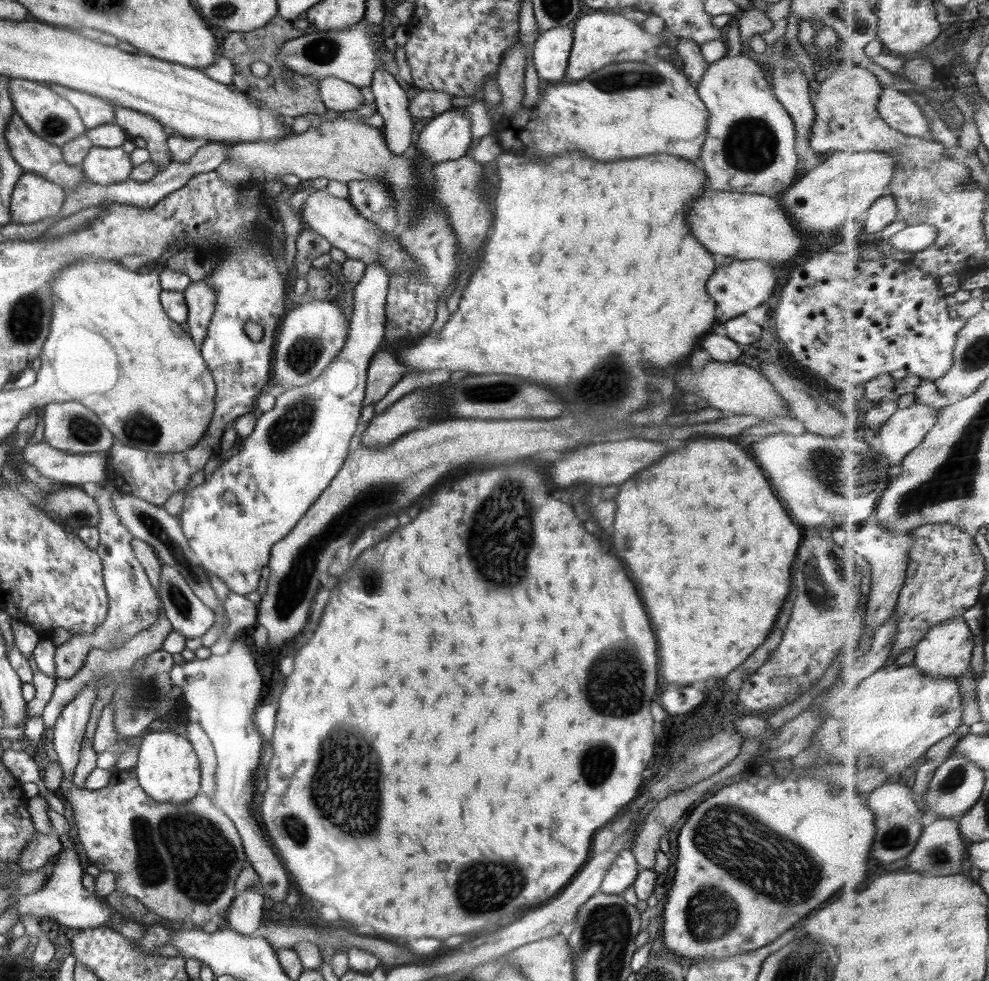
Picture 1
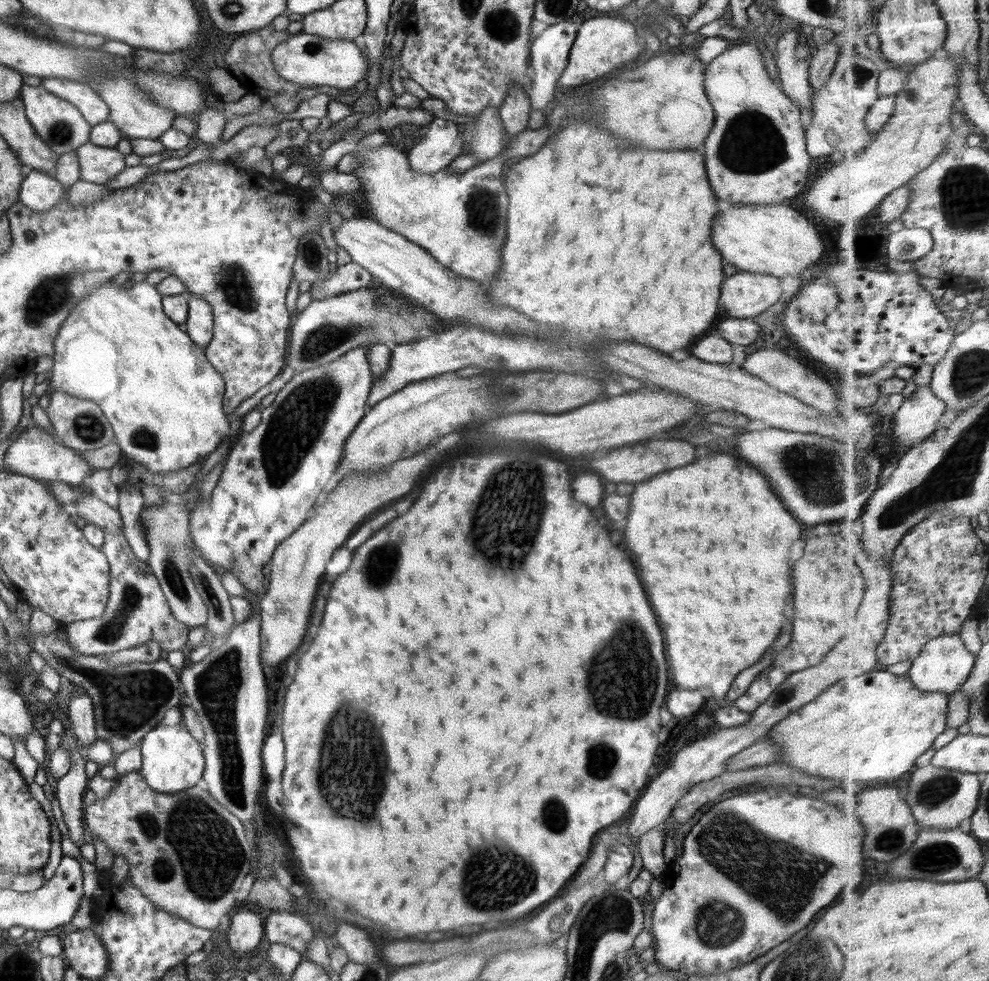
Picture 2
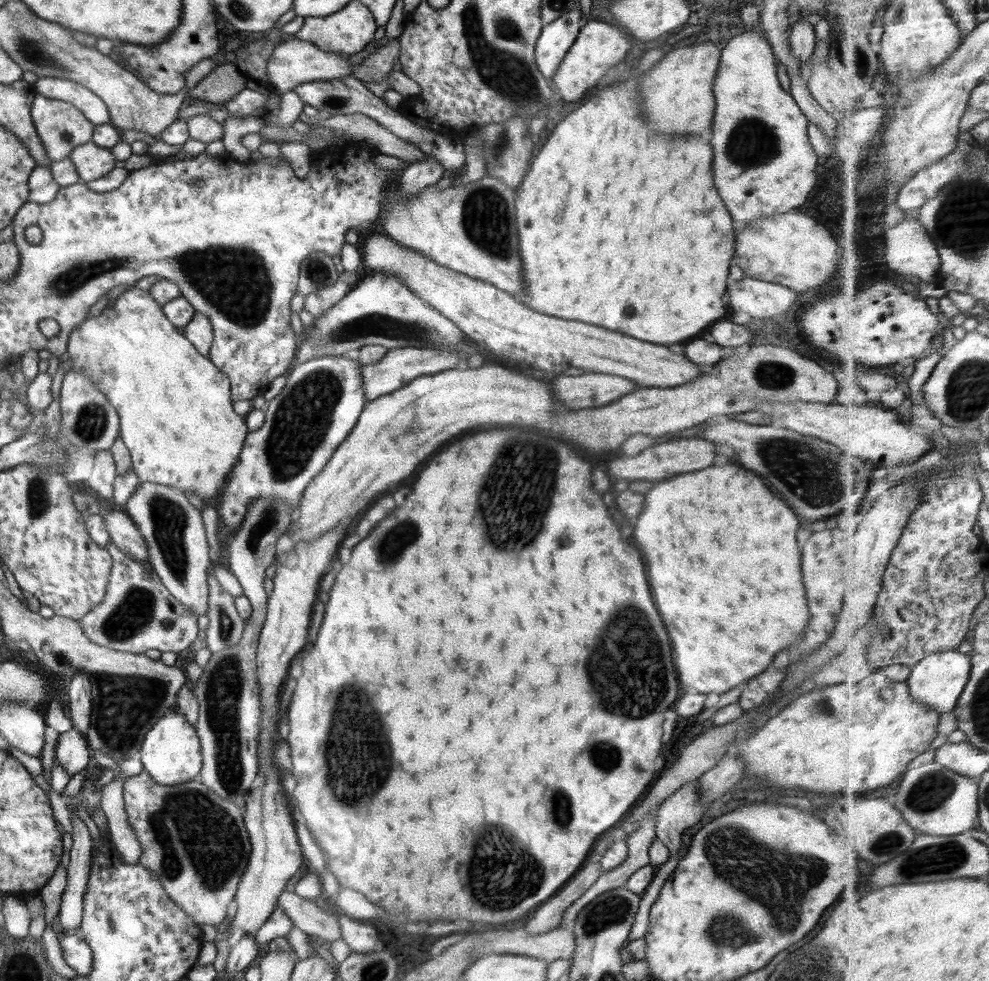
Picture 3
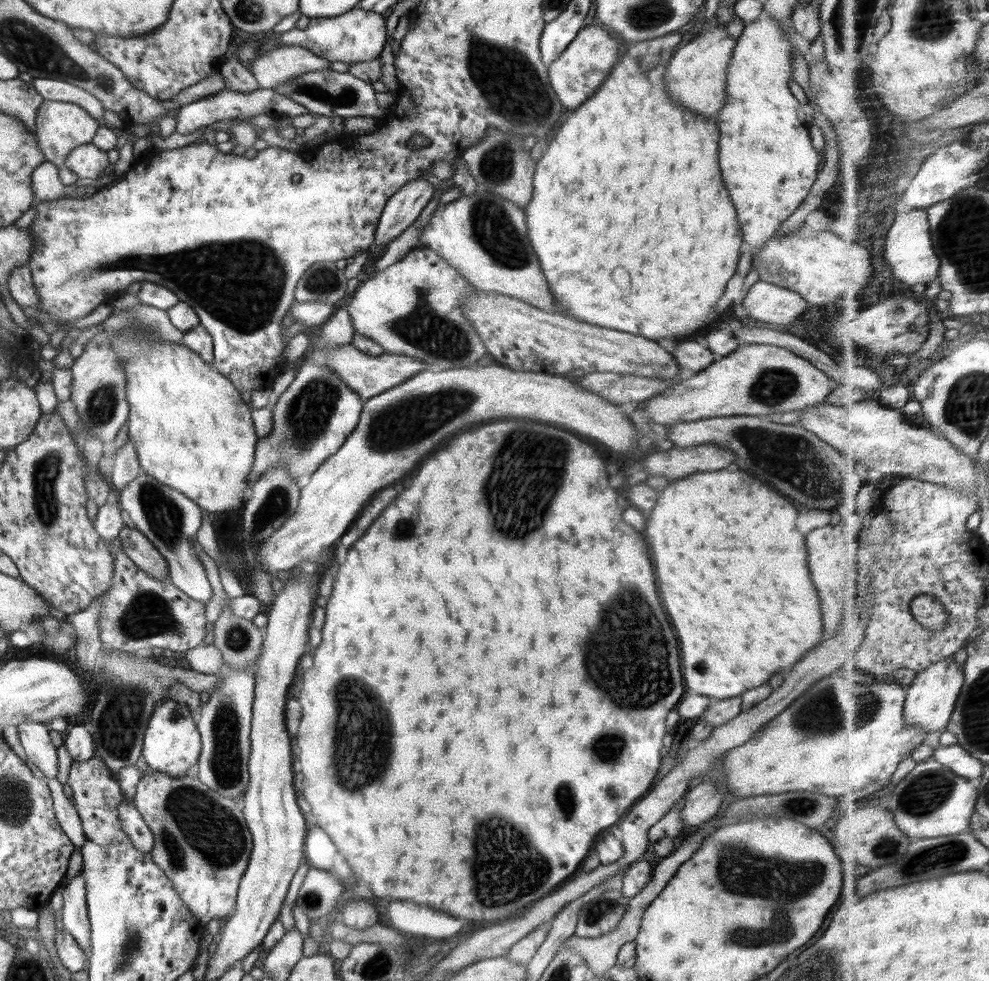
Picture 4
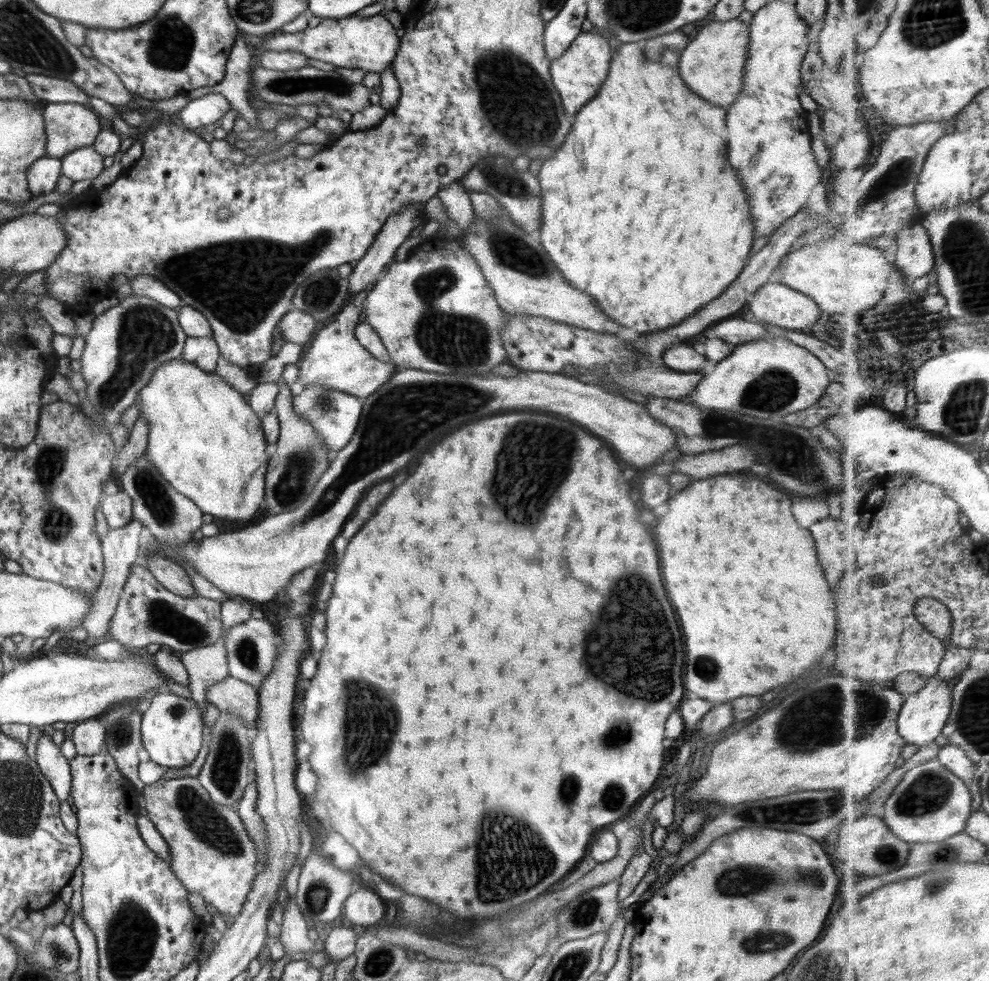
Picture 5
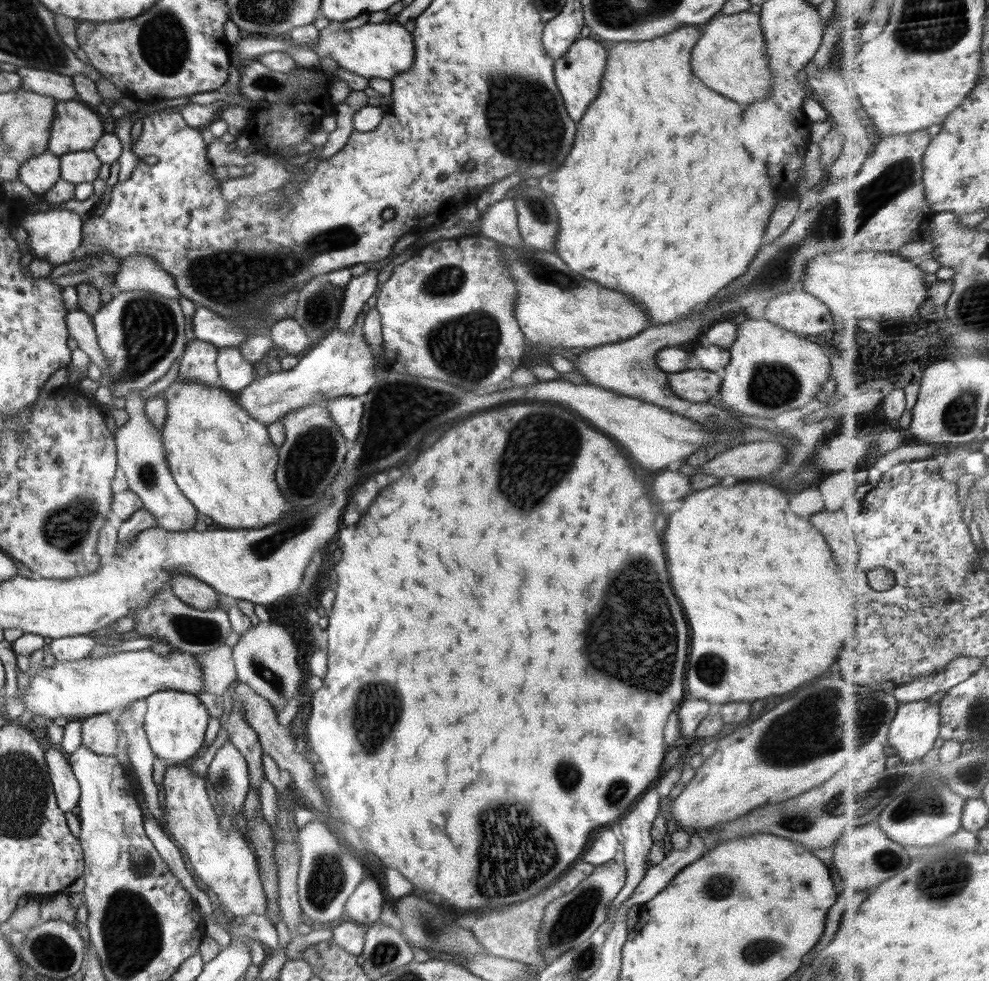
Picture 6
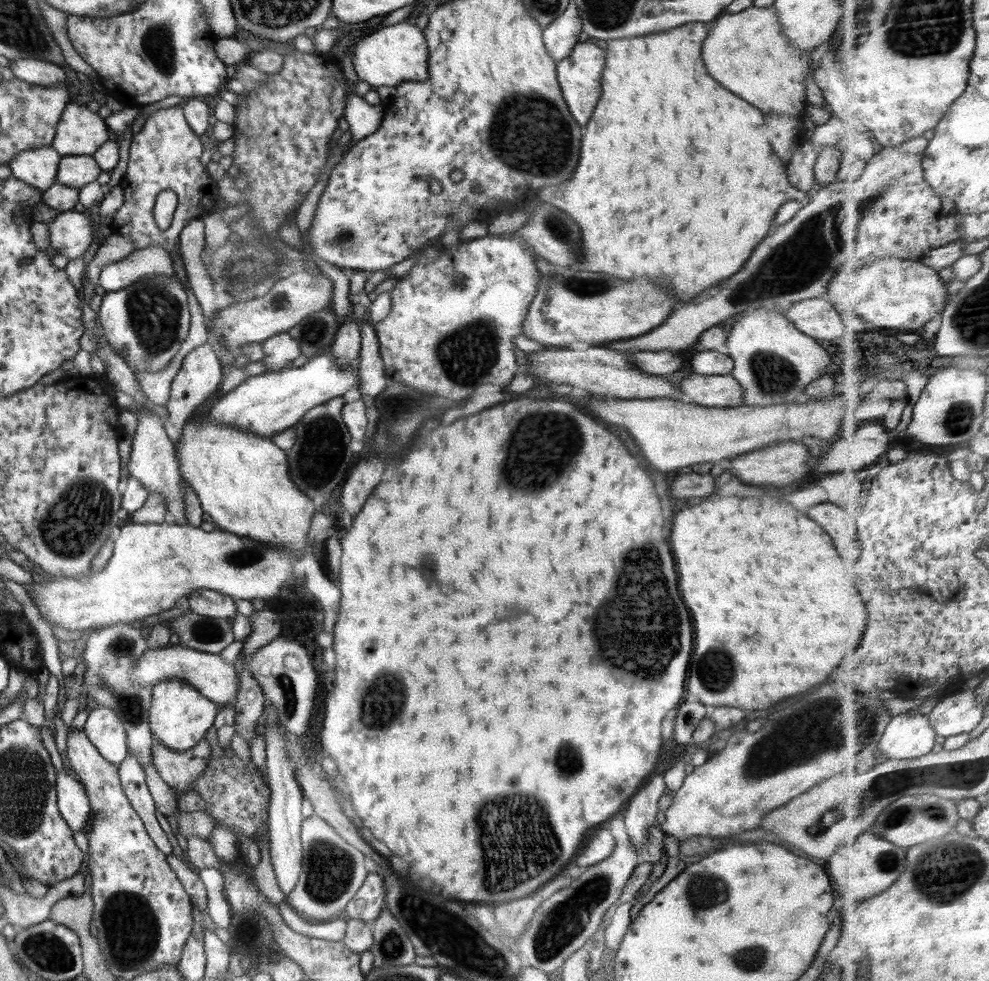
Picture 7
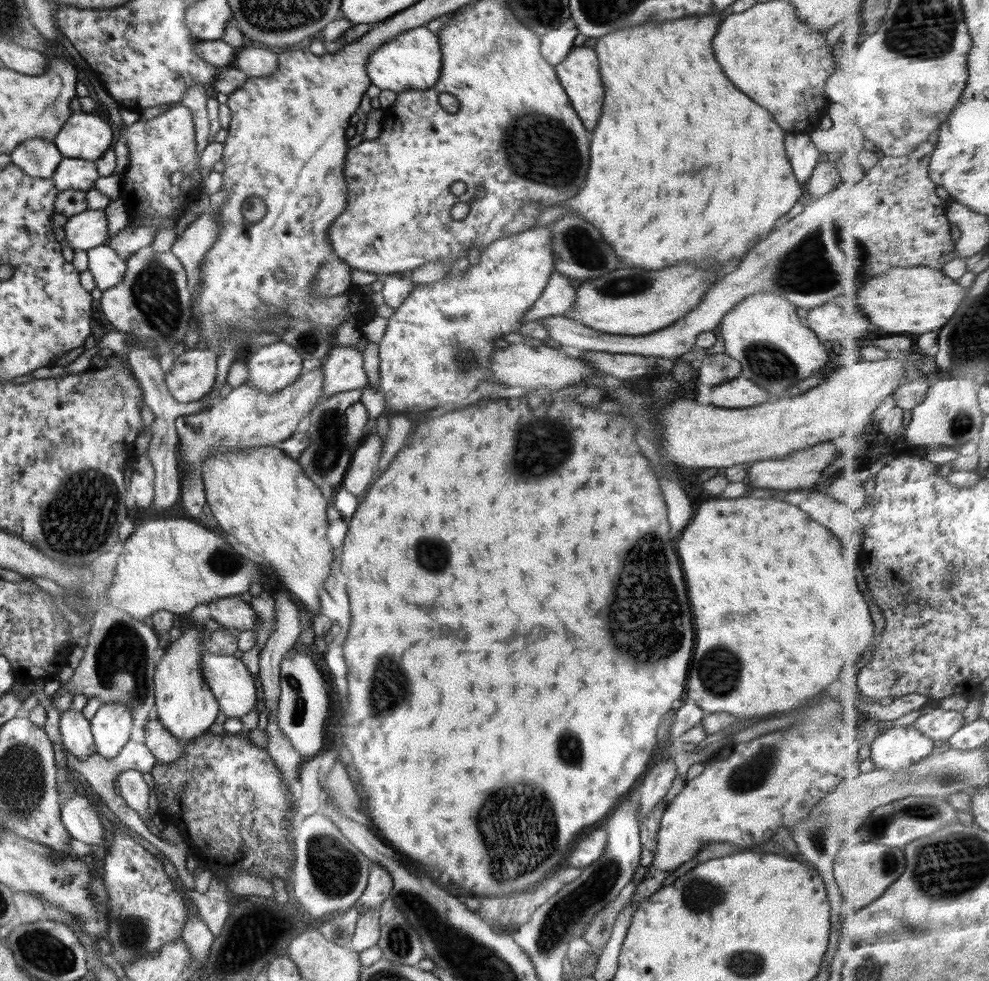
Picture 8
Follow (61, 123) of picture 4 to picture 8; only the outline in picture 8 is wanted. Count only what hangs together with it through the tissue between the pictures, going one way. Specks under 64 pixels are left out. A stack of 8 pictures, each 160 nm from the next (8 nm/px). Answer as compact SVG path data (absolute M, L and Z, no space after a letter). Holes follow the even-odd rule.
M82 110L68 117L53 143L63 157L95 161L116 142L110 126L111 121Z

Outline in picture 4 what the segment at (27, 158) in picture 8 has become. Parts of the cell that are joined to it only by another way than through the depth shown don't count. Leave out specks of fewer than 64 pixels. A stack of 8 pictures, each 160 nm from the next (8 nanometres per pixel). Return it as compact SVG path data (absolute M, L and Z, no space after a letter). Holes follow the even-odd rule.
M44 161L32 172L31 184L34 195L39 201L52 201L64 197L70 190L62 185L58 176L58 167Z

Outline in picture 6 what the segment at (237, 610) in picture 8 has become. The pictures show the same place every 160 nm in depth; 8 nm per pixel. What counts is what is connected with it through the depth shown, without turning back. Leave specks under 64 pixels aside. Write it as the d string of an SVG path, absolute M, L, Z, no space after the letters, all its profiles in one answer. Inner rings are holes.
M173 574L171 591L184 603L198 610L212 610L219 606L219 593L205 582L189 574Z

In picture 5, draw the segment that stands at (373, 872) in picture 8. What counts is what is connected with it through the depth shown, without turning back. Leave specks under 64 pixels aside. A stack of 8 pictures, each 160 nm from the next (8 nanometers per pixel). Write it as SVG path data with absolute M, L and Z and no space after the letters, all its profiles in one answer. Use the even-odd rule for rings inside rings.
M360 888L351 894L343 908L347 924L357 929L371 927L384 916L382 898L370 888Z

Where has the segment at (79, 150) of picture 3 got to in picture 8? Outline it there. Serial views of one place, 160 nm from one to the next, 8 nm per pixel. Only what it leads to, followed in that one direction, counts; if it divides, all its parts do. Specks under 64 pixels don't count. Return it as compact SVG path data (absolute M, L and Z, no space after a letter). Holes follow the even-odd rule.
M63 157L50 180L59 192L73 189L86 193L99 176L95 161Z

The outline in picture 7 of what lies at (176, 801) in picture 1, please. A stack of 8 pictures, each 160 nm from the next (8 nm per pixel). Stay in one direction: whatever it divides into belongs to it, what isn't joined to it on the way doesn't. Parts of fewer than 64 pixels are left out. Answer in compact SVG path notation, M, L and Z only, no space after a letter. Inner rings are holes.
M170 678L170 680L160 680L152 688L152 702L149 710L150 730L154 740L170 750L184 752L196 746L213 726L216 715L216 704L186 682Z

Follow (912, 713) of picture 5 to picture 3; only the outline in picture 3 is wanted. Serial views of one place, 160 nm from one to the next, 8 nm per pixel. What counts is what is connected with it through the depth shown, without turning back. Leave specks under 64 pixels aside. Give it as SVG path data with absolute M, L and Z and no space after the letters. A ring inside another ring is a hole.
M958 650L936 653L918 664L913 669L907 682L911 687L913 697L918 702L929 704L944 716L958 706L964 691L970 683L973 666L973 656L971 654L962 654Z

